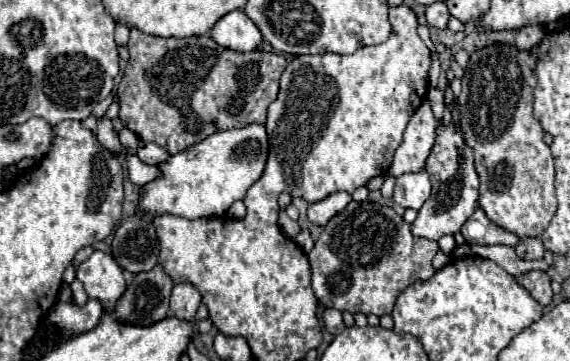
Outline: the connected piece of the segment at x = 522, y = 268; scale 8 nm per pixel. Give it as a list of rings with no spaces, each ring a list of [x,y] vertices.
[[[473,245],[471,251],[475,255],[479,255],[479,257],[495,261],[509,275],[519,275],[519,273],[525,273],[525,271],[531,271],[531,269],[541,269],[541,271],[549,269],[549,265],[547,265],[545,259],[539,259],[539,261],[519,259],[513,247],[501,247],[501,245],[497,245],[497,247],[483,247],[483,245]]]

